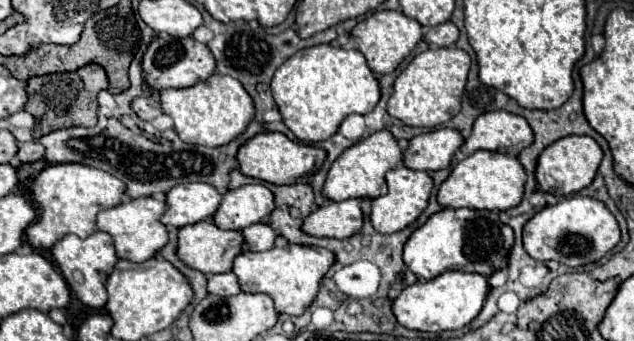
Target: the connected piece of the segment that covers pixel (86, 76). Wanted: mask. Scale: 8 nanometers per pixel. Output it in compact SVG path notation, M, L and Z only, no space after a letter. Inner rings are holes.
M88 64L78 68L76 72L64 74L48 74L48 76L34 76L26 82L28 104L26 112L30 112L38 122L34 128L34 138L42 138L54 130L72 128L72 126L94 126L98 120L98 92L108 88L108 76L102 66Z

